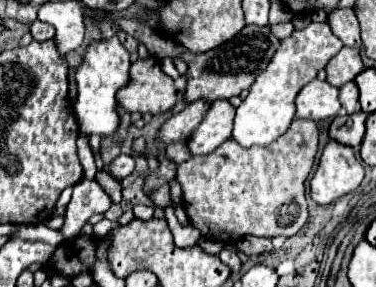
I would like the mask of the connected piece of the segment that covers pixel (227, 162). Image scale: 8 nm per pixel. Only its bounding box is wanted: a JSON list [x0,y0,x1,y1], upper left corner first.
[176,118,318,242]

